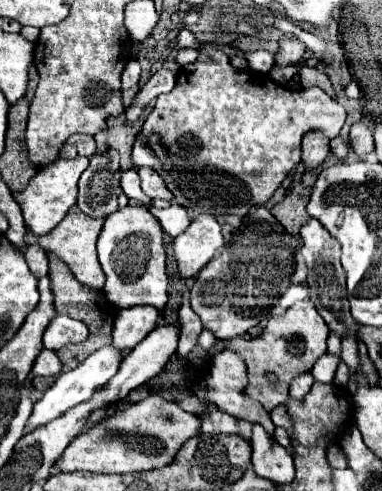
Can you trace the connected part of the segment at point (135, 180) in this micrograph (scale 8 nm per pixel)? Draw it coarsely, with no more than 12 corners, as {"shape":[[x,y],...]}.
{"shape":[[134,167],[124,169],[122,189],[128,199],[150,203]]}

